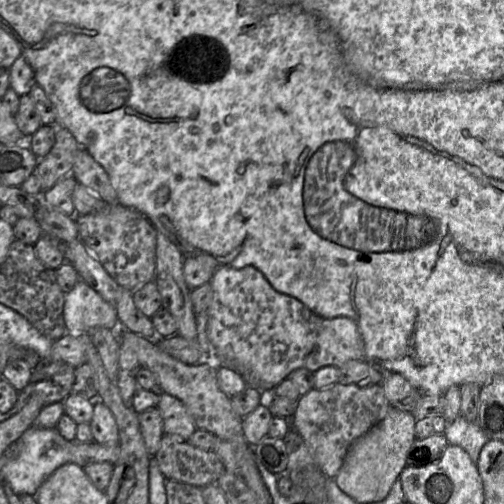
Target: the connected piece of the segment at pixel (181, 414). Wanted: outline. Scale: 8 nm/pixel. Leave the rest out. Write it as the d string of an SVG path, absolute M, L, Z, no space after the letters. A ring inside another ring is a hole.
M159 392L157 408L163 419L164 434L188 440L197 429L186 407L174 396Z

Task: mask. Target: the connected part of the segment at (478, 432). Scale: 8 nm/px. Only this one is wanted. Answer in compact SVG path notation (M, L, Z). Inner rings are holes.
M462 415L447 425L444 434L448 444L462 447L476 465L483 445L489 440L477 422L470 422Z

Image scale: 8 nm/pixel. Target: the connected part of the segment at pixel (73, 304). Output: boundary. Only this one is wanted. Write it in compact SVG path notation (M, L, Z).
M80 279L75 286L64 296L63 317L67 334L88 334L93 329L102 327L118 330L119 322L114 305L106 302L99 293Z

